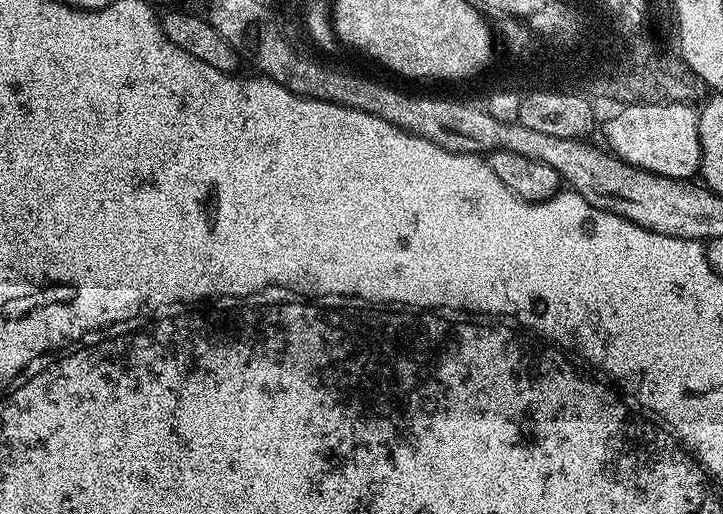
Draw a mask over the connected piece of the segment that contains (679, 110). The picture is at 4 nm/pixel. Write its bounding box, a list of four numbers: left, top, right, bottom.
[608,104,700,181]

